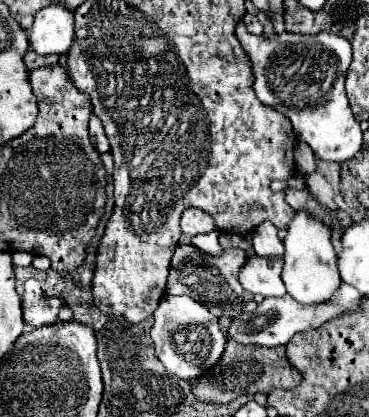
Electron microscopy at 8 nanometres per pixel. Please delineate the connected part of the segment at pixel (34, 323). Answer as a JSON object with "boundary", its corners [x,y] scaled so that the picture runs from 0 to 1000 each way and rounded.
{"boundary":[[[79,669],[62,683],[62,770],[79,784],[111,784],[154,775],[154,746],[171,736],[165,717],[117,707],[117,693],[100,669]]]}

